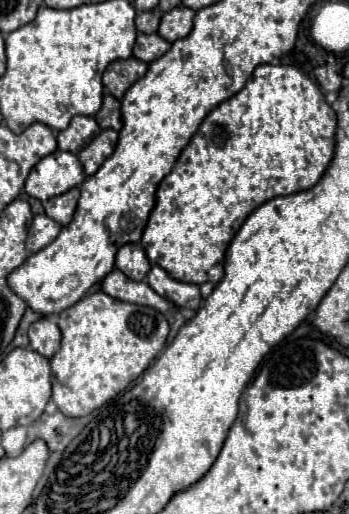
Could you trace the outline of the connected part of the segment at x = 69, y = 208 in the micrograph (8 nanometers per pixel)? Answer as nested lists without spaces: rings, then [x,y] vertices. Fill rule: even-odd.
[[[72,188],[70,192],[64,192],[60,196],[54,196],[44,206],[46,208],[46,214],[52,220],[56,220],[60,226],[66,226],[72,220],[72,216],[74,216],[78,198],[80,198],[80,190],[78,188]]]

